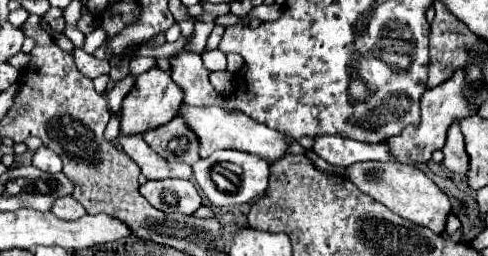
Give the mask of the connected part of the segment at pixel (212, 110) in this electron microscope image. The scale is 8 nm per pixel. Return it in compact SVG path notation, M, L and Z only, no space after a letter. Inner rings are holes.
M183 104L179 108L177 116L183 118L183 122L191 128L191 132L195 132L195 136L199 136L199 158L207 158L215 150L241 150L241 152L255 154L267 162L275 162L287 152L289 136L285 136L277 130L271 130L265 124L259 124L257 120L253 120L247 114L237 112L237 110L225 110L221 106L197 108L197 106Z

